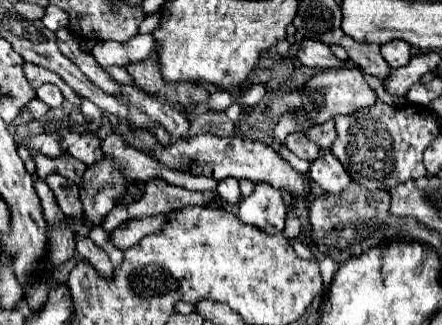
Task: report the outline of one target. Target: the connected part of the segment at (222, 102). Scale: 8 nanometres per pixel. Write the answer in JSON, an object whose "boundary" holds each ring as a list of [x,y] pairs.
{"boundary":[[[216,91],[216,93],[210,97],[210,109],[214,109],[214,111],[224,111],[232,101],[234,101],[234,97],[232,97],[228,91]]]}

